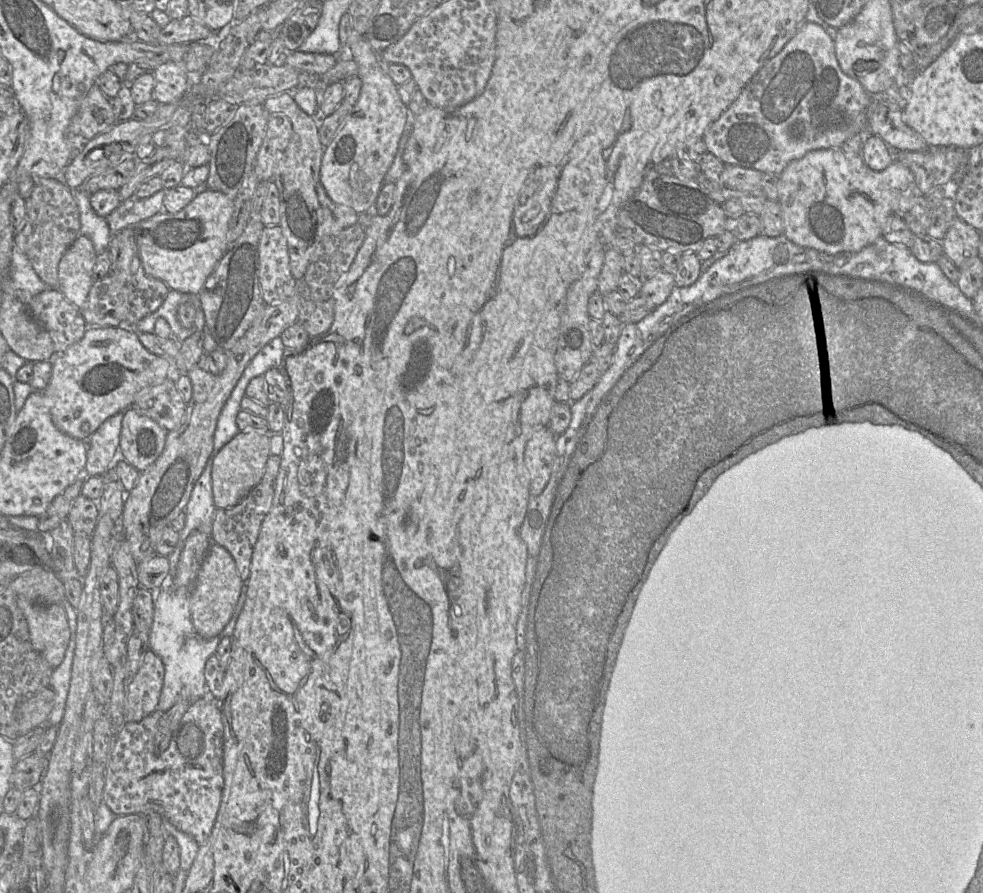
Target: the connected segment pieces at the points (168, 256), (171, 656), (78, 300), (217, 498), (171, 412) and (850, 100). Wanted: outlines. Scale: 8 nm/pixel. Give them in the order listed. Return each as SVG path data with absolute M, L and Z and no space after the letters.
M207 189L179 212L159 212L133 226L145 273L162 280L170 290L198 295L207 277L229 249L227 232L233 201L222 192Z
M247 582L243 584L230 621L219 635L211 639L202 638L194 629L189 608L190 593L176 593L170 587L163 587L153 592L155 592L154 619L149 632L149 648L161 658L165 669L157 710L166 712L181 699L190 703L205 697L213 699L209 694L204 676L206 661L216 653L217 647L224 637L232 637L245 604Z
M80 234L63 254L58 264L57 288L52 289L58 289L72 304L82 309L93 284L92 271L96 258L97 253L92 241L88 237Z
M254 430L240 431L214 457L212 490L216 508L232 508L262 480L270 456L270 434Z
M175 371L161 384L140 390L130 408L157 422L165 430L178 429L184 420L187 403L175 386Z
M804 22L780 52L759 69L726 111L724 111L716 121L710 124L702 138L707 147L707 152L716 156L724 165L741 166L743 168L758 170L761 173L780 175L791 161L802 158L809 151L841 148L846 140L856 134L864 135L864 137L869 136L867 109L871 101L872 95L870 95L858 81L848 77L841 70L835 55L834 41L831 37L820 25L812 22Z

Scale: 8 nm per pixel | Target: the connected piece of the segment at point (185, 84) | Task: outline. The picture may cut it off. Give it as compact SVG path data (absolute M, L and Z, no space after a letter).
M166 62L152 71L154 77L153 99L159 104L173 103L188 90L192 76L179 64Z

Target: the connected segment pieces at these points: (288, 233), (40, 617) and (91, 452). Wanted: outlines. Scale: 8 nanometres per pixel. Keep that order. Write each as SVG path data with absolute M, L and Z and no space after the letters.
M291 92L271 96L263 106L269 114L285 114L292 124L290 142L274 168L272 181L279 192L279 226L287 240L291 274L299 281L314 260L315 251L323 239L355 224L359 214L350 207L334 203L321 183L320 168L325 147L319 137L319 117L301 110Z
M24 596L16 600L29 629L32 646L53 668L64 660L70 641L70 629L62 604L42 605Z
M124 411L107 418L86 441L85 474L103 476L109 467L115 467L119 458L119 442Z

